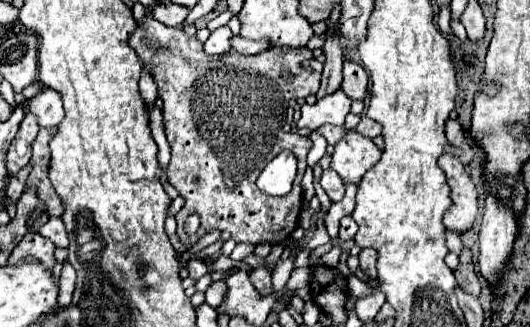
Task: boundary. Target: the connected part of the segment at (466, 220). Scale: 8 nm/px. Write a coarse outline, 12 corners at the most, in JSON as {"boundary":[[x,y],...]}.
{"boundary":[[451,154],[439,158],[451,186],[447,232],[473,228],[479,212],[477,188],[467,168]]}

